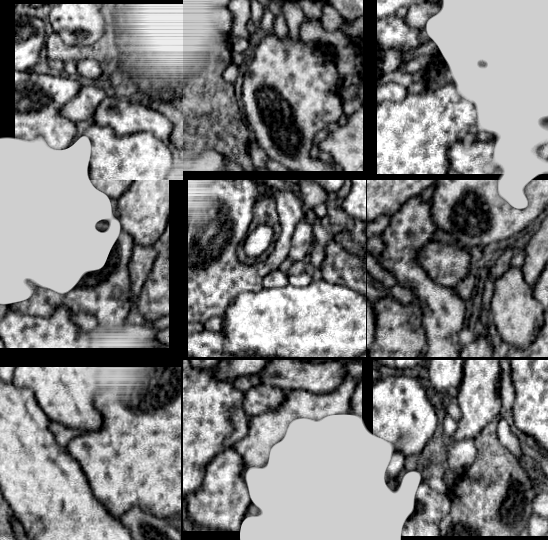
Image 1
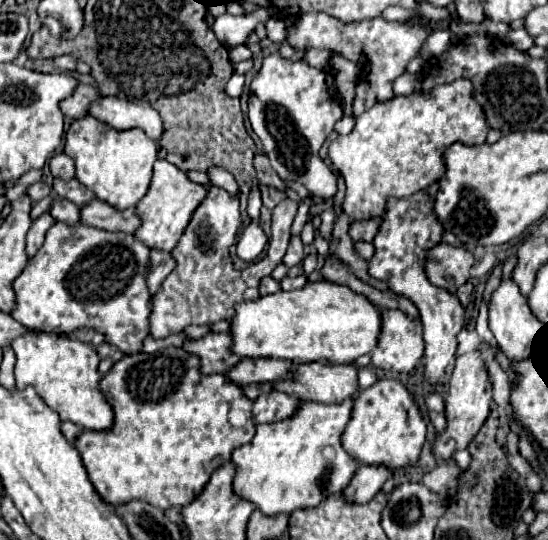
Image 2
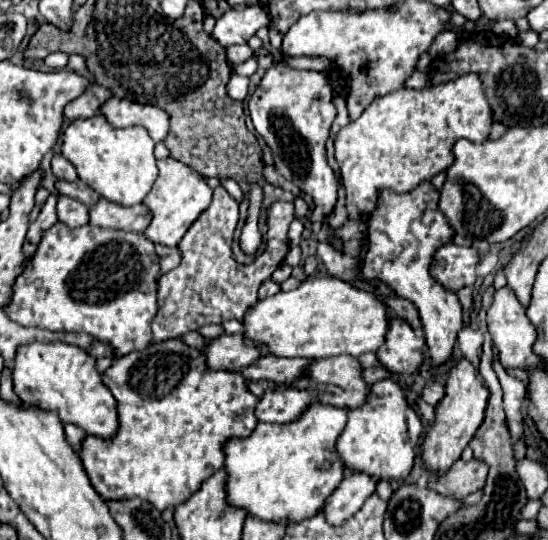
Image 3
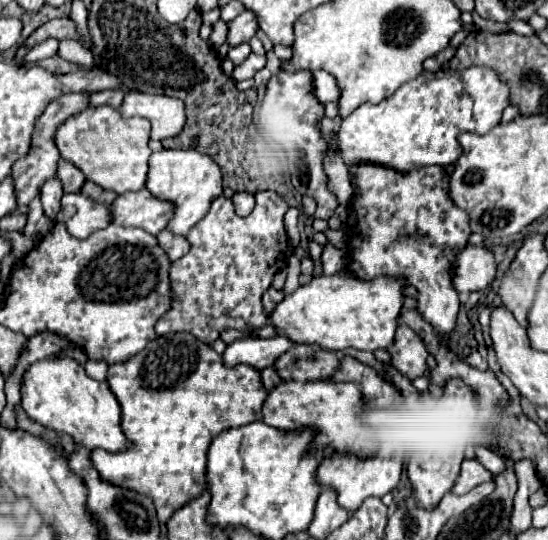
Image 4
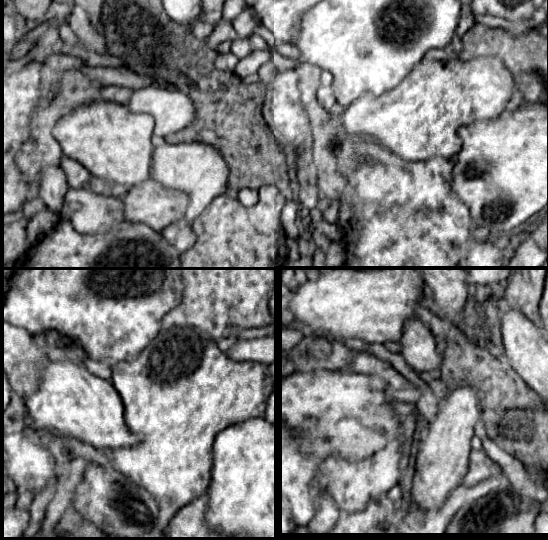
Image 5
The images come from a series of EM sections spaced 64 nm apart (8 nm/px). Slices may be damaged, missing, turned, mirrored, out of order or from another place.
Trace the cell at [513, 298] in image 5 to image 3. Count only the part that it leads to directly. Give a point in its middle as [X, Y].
[521, 272]

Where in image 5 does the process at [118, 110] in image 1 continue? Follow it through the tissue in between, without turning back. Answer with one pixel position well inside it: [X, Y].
[173, 110]

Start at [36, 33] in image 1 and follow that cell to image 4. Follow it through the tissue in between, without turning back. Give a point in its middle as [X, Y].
[6, 31]

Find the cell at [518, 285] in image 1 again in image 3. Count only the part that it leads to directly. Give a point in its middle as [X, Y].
[508, 322]

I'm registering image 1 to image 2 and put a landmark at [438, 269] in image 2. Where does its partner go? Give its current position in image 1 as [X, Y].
[439, 266]

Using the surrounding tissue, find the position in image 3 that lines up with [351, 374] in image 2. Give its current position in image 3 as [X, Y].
[351, 374]

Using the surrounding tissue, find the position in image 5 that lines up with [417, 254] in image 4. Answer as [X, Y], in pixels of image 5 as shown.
[416, 249]

